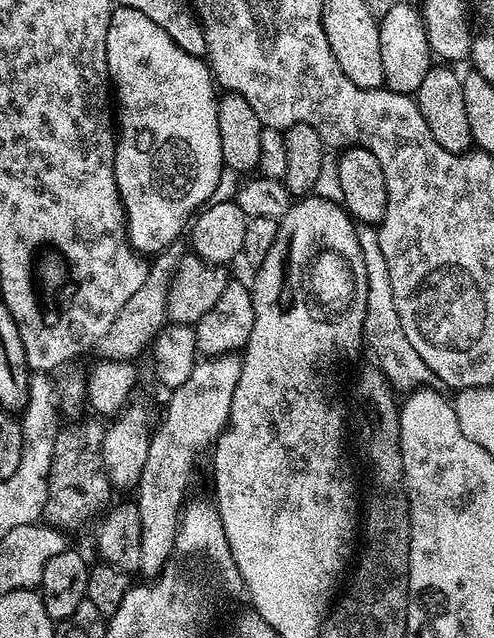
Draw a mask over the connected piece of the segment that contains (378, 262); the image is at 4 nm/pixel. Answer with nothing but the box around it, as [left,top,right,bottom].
[357,224,438,391]

